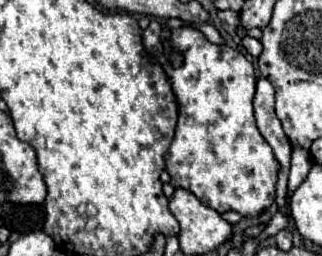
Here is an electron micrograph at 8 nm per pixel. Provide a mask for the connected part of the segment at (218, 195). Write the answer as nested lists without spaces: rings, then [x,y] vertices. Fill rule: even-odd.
[[[193,27],[173,29],[169,35],[173,51],[183,55],[183,63],[177,69],[165,71],[171,79],[171,89],[179,107],[179,121],[173,143],[165,153],[165,167],[171,175],[173,187],[183,187],[195,193],[211,209],[225,213],[237,211],[243,217],[257,217],[275,201],[275,183],[279,163],[255,125],[253,95],[255,95],[255,69],[243,53],[225,45],[213,45],[201,31]]]

